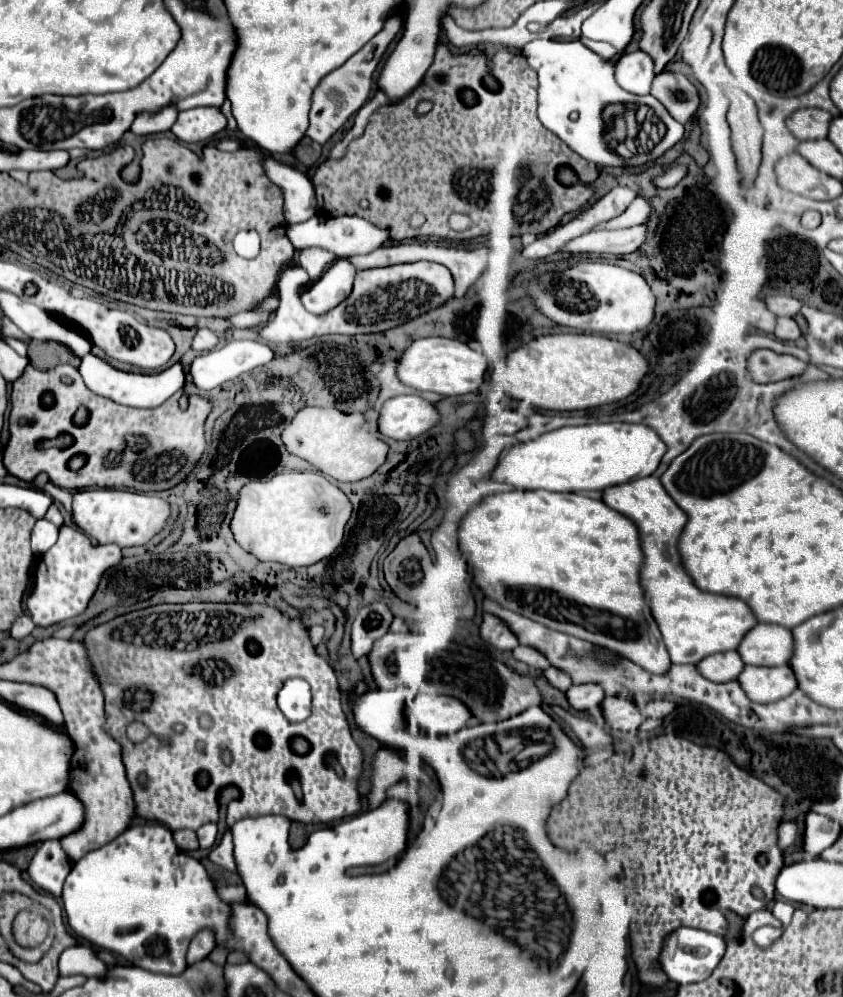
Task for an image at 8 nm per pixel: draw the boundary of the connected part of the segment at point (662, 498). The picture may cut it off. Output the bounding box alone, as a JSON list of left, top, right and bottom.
[603,476,757,664]

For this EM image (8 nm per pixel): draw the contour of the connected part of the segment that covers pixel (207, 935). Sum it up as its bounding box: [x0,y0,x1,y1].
[187,928,215,964]

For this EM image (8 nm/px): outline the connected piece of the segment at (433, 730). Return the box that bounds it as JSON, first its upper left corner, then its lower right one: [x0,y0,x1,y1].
[403,694,471,736]

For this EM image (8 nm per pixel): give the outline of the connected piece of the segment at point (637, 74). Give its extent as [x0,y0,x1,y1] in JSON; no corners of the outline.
[615,52,655,96]

